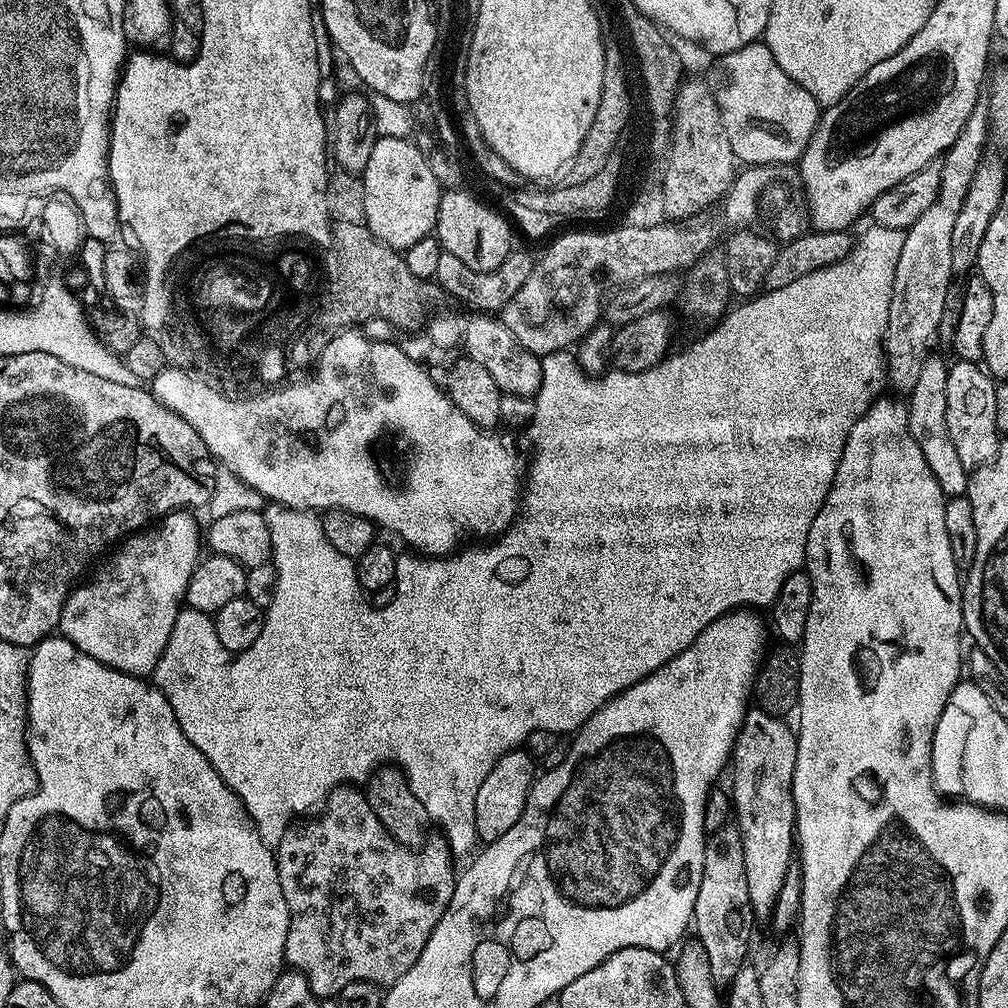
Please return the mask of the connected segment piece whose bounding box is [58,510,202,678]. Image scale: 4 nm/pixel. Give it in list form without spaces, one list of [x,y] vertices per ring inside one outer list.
[[[188,510],[169,512],[155,526],[149,526],[127,537],[111,553],[112,561],[97,574],[96,580],[73,587],[60,615],[59,635],[78,646],[78,650],[90,654],[90,658],[114,670],[141,678],[151,677],[162,658],[162,650],[166,650],[166,642],[170,642],[174,618],[178,618],[185,603],[188,583],[202,556],[202,528],[196,525],[192,516],[195,515]]]

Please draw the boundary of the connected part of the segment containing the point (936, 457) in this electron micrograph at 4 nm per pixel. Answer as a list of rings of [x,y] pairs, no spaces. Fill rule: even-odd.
[[[929,354],[922,362],[918,383],[906,396],[908,429],[914,442],[918,442],[918,450],[922,450],[926,458],[926,466],[930,466],[930,474],[938,478],[938,486],[942,486],[945,497],[967,496],[970,470],[964,465],[962,458],[958,458],[950,430],[946,430],[946,378],[949,367],[949,361],[944,361],[936,354]]]

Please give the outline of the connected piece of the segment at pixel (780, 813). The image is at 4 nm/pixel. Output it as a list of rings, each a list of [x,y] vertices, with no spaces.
[[[758,706],[749,707],[742,726],[736,735],[736,745],[732,747],[730,772],[732,768],[732,788],[730,804],[734,809],[734,820],[742,834],[742,858],[746,862],[746,890],[750,894],[750,906],[757,921],[767,921],[774,910],[778,890],[786,878],[788,869],[794,864],[794,829],[796,811],[792,801],[792,775],[796,765],[796,732],[788,725],[787,719],[763,712]]]

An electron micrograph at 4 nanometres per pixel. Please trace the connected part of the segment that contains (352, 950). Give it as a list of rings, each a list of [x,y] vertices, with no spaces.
[[[356,786],[335,788],[324,801],[320,814],[321,816],[317,820],[312,820],[309,824],[297,823],[289,828],[274,850],[278,878],[282,882],[282,894],[286,894],[286,906],[288,907],[288,933],[284,947],[284,959],[287,967],[303,974],[312,995],[317,998],[335,998],[339,996],[342,986],[359,980],[390,986],[395,980],[402,978],[402,974],[406,974],[406,970],[410,970],[410,966],[414,966],[414,962],[418,962],[418,954],[422,954],[434,926],[438,926],[442,914],[446,914],[446,906],[450,906],[450,898],[454,894],[458,879],[457,869],[452,869],[452,863],[454,863],[452,849],[448,847],[447,840],[440,834],[436,834],[433,840],[432,837],[425,839],[419,850],[402,846],[382,826],[378,814],[374,814],[374,810],[368,804],[367,795]]]

